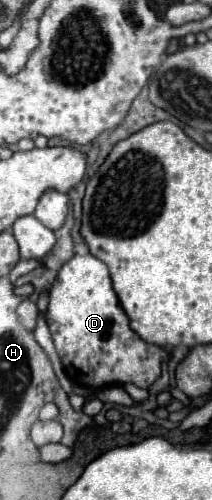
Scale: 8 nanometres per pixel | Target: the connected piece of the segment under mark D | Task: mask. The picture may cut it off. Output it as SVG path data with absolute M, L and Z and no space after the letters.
M91 253L73 255L61 265L49 291L45 319L63 369L75 385L103 389L133 383L141 389L149 389L161 375L161 361L169 359L169 353L145 343L131 331L129 319L113 291L107 265Z

